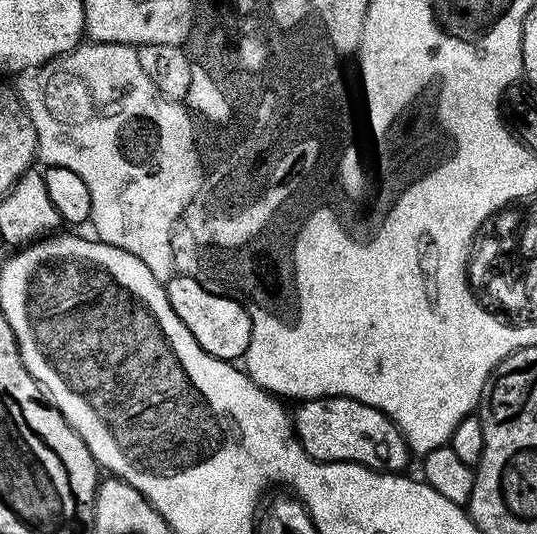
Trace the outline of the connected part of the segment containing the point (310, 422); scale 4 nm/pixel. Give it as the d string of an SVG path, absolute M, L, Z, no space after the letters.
M323 397L301 402L297 407L299 409L292 413L294 432L307 455L315 457L317 461L351 461L369 469L376 469L379 473L398 475L405 470L402 468L412 458L412 450L403 439L402 432L395 427L393 419L376 407L365 405L351 397Z

